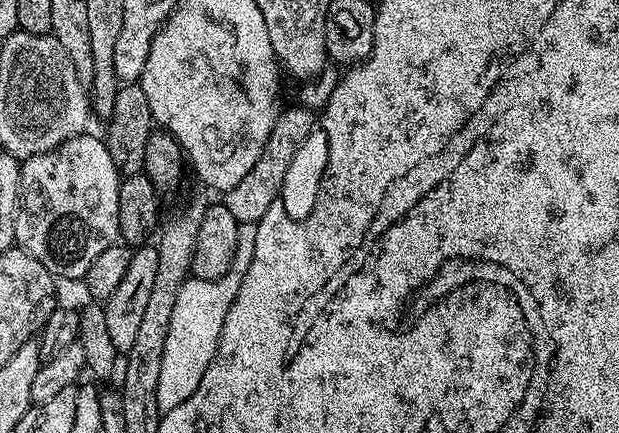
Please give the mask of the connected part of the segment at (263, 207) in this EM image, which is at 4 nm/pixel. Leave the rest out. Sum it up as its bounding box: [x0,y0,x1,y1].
[222,105,317,223]

